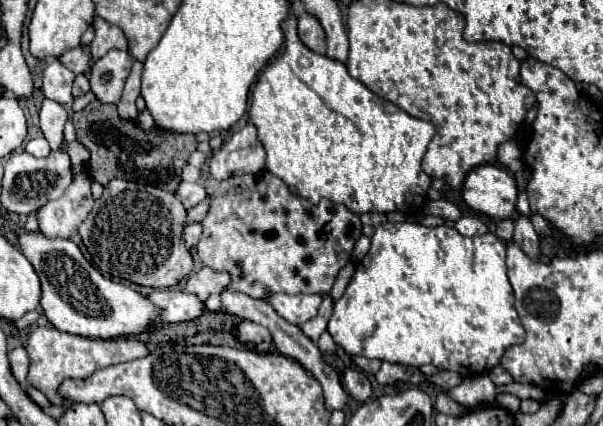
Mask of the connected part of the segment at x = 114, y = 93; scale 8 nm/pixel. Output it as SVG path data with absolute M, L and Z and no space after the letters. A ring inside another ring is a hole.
M108 51L104 57L90 65L90 91L100 103L118 103L130 69L132 57L128 51Z

